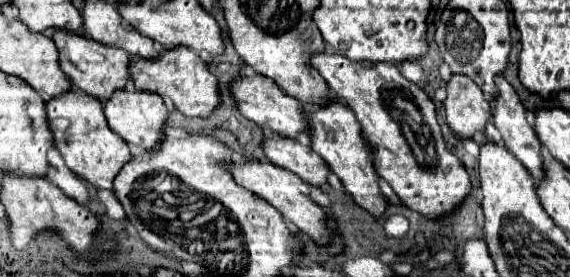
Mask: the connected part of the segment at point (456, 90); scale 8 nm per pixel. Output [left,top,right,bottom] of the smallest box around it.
[447,75,491,139]

